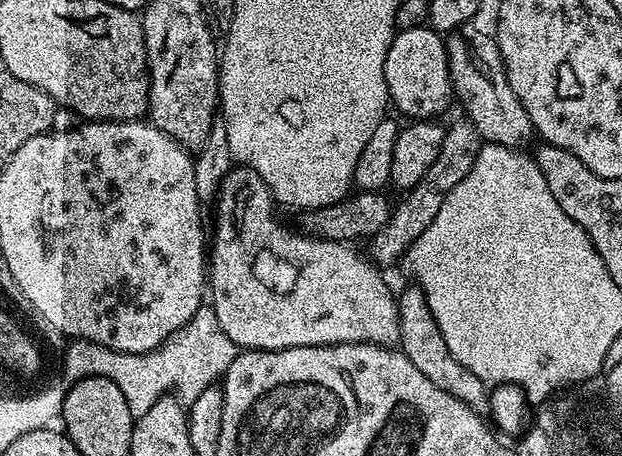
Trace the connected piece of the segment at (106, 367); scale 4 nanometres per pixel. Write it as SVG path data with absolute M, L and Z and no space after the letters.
M203 303L191 321L182 327L179 335L181 339L180 355L173 351L170 355L164 355L164 350L158 349L147 355L125 354L122 351L109 350L105 346L99 346L97 343L87 342L85 340L72 340L63 355L61 363L61 373L59 379L62 383L72 387L74 383L78 383L80 379L87 379L90 375L102 375L111 381L115 381L115 385L119 385L119 389L125 391L127 397L127 405L131 409L131 413L135 417L139 417L143 413L147 413L147 409L151 409L151 405L155 405L155 401L163 398L161 391L161 379L165 383L169 383L173 379L172 394L176 396L182 404L188 405L195 401L195 397L199 397L199 393L203 393L203 389L214 386L217 380L224 376L225 370L231 365L231 361L239 354L239 349L234 345L229 337L218 325L218 317L210 304Z

